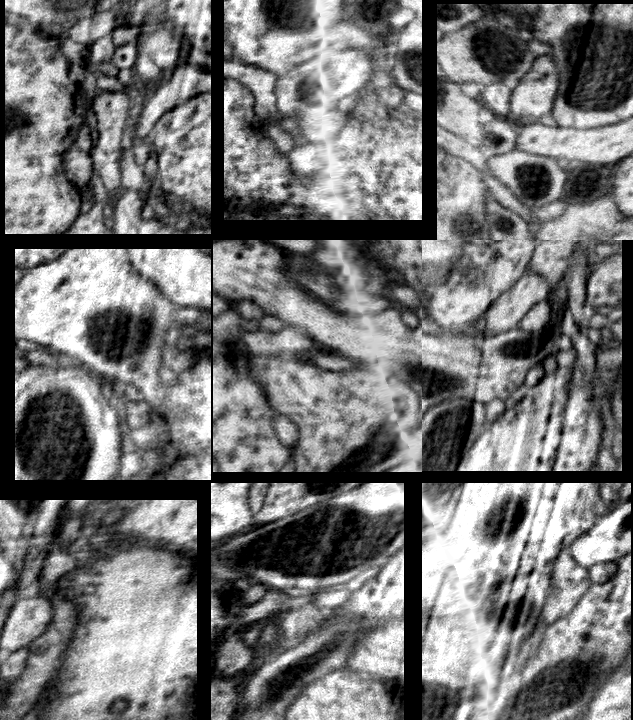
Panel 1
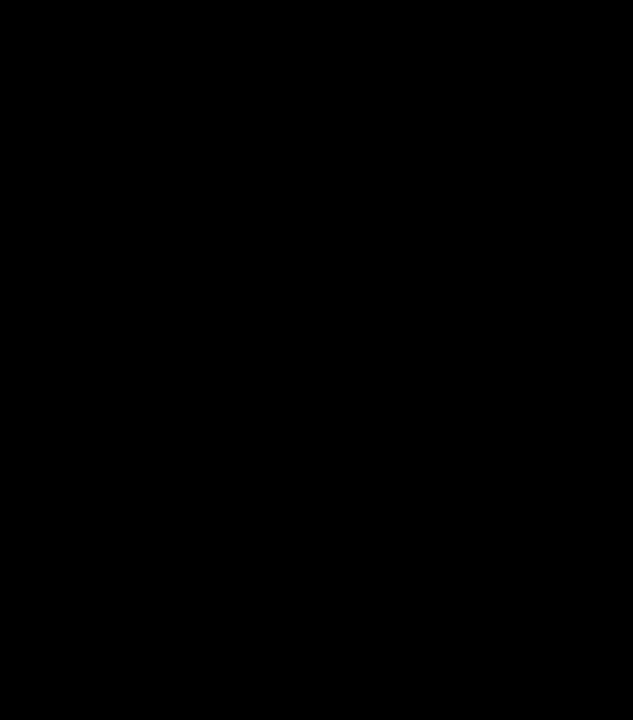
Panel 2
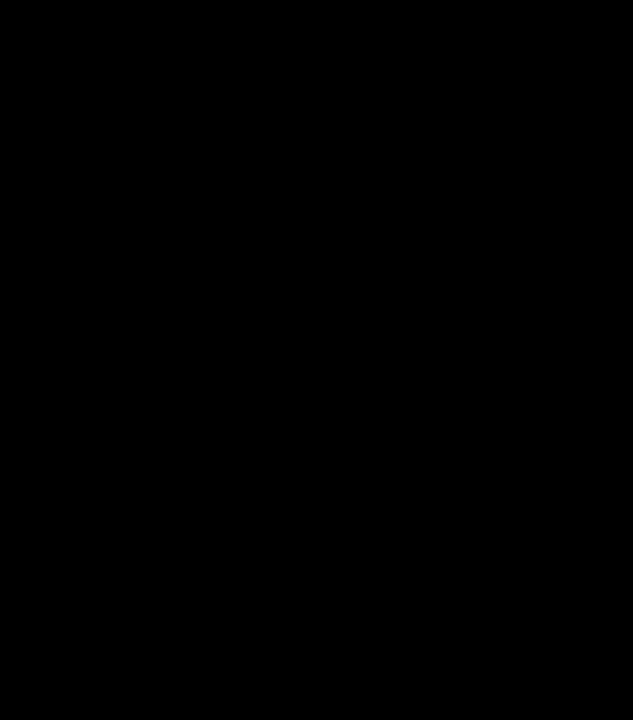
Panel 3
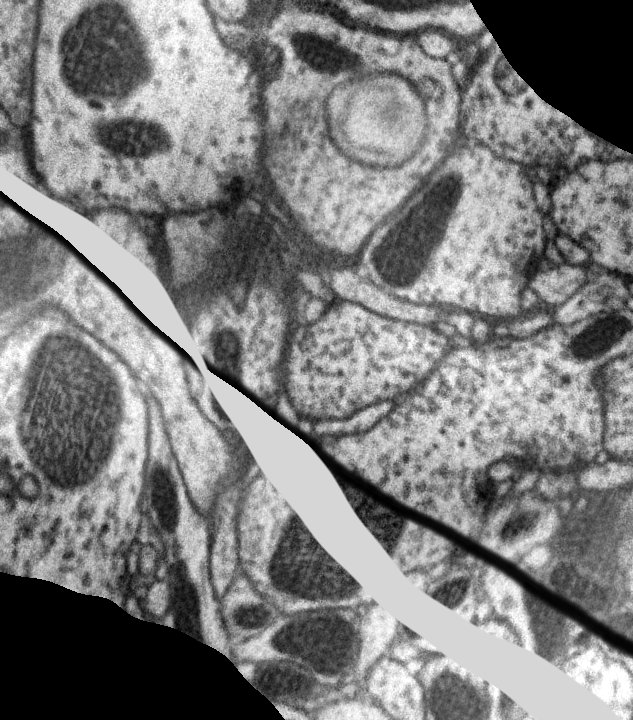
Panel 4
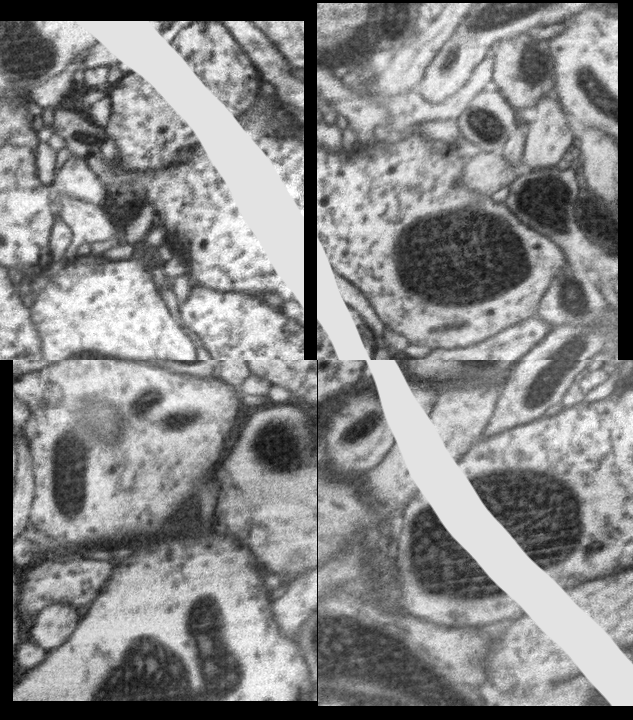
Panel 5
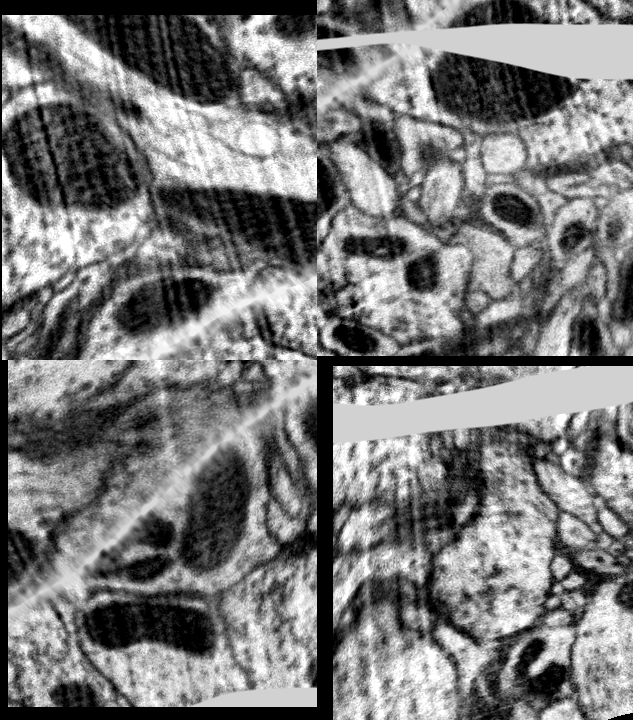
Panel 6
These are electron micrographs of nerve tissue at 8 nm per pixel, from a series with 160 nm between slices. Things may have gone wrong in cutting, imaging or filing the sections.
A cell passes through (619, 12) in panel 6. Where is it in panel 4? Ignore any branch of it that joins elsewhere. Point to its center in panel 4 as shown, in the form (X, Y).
(361, 421)

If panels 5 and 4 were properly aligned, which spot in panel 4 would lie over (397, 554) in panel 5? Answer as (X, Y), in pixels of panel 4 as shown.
(93, 344)

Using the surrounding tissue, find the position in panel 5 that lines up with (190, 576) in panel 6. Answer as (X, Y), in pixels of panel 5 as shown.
(115, 379)

